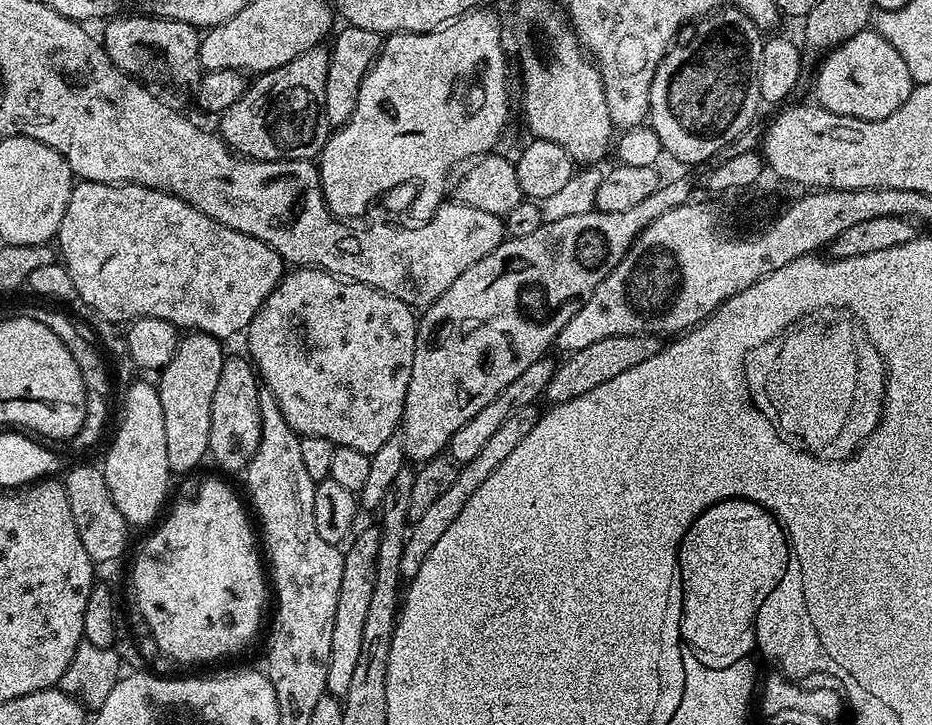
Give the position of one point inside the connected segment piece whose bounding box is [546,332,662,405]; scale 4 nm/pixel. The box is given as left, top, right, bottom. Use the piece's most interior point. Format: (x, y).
(589, 366)

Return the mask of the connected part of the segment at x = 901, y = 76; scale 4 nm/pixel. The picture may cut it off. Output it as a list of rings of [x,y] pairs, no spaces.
[[[875,30],[854,34],[844,44],[838,44],[827,53],[816,76],[816,96],[820,107],[834,114],[859,120],[884,120],[910,98],[914,81],[902,54],[886,37]]]

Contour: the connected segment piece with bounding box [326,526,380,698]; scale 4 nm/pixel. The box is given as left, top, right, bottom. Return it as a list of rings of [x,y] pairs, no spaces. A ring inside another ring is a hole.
[[[376,526],[362,528],[343,549],[342,590],[338,590],[338,610],[334,610],[334,634],[330,638],[330,666],[326,670],[326,682],[327,695],[337,698],[343,698],[346,690],[350,690],[350,681],[358,663],[358,653],[362,651],[362,629],[366,622],[366,610],[370,606],[370,594],[374,594],[380,530]]]

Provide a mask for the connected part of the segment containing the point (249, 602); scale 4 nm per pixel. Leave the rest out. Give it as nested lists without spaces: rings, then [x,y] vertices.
[[[220,480],[206,481],[197,490],[196,496],[182,501],[166,516],[159,521],[160,529],[141,546],[132,564],[136,608],[152,631],[149,632],[150,638],[171,660],[181,665],[204,664],[207,660],[220,660],[223,656],[242,651],[260,628],[260,615],[264,612],[264,588],[266,592],[266,572],[262,567],[253,521],[250,516],[248,521],[231,486]]]

